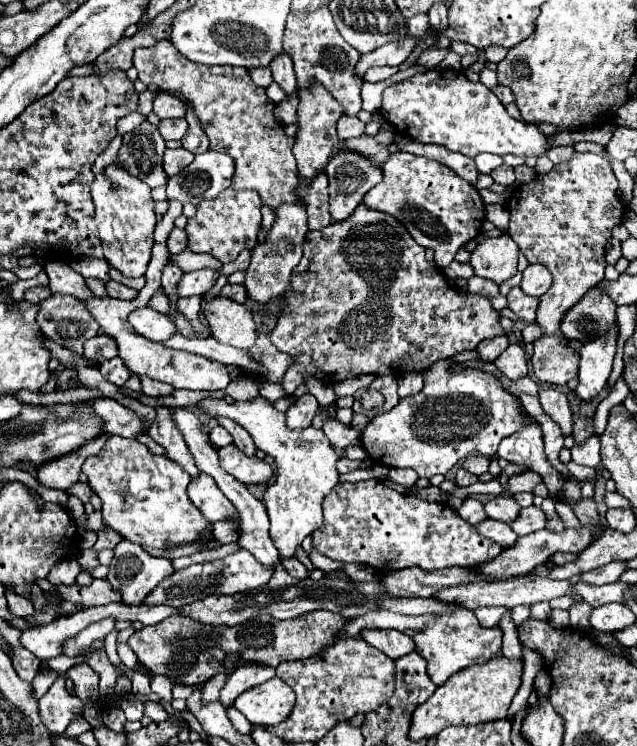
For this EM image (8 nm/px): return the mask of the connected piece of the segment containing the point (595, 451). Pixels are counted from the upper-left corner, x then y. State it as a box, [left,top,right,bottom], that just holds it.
[571,435,601,468]

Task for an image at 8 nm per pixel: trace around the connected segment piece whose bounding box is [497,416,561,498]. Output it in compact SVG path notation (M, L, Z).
M525 418L525 426L517 432L511 434L509 438L501 440L499 444L499 458L505 458L507 462L523 464L533 472L539 472L549 488L549 492L555 498L561 498L561 474L547 462L545 452L543 452L543 438L541 438L541 428L533 418Z

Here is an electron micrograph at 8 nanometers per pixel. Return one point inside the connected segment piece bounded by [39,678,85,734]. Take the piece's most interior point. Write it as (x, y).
(57, 708)

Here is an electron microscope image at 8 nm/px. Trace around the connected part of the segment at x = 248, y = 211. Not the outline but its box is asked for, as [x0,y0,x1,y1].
[185,190,261,264]

